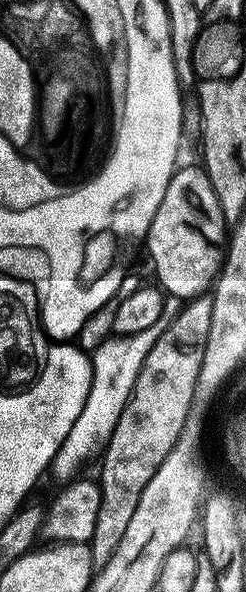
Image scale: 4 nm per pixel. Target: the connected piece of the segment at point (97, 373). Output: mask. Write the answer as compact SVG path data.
M167 296L164 301L162 315L151 327L144 331L135 333L130 337L109 338L99 348L93 350L90 360L92 362L91 389L87 393L87 399L83 405L82 413L75 420L74 427L70 429L69 435L63 440L62 447L56 452L55 459L51 463L53 474L64 479L71 478L82 465L82 459L91 455L98 441L105 442L110 438L125 404L129 400L139 370L145 361L150 349L158 340L171 321L182 308L182 301L179 297Z

